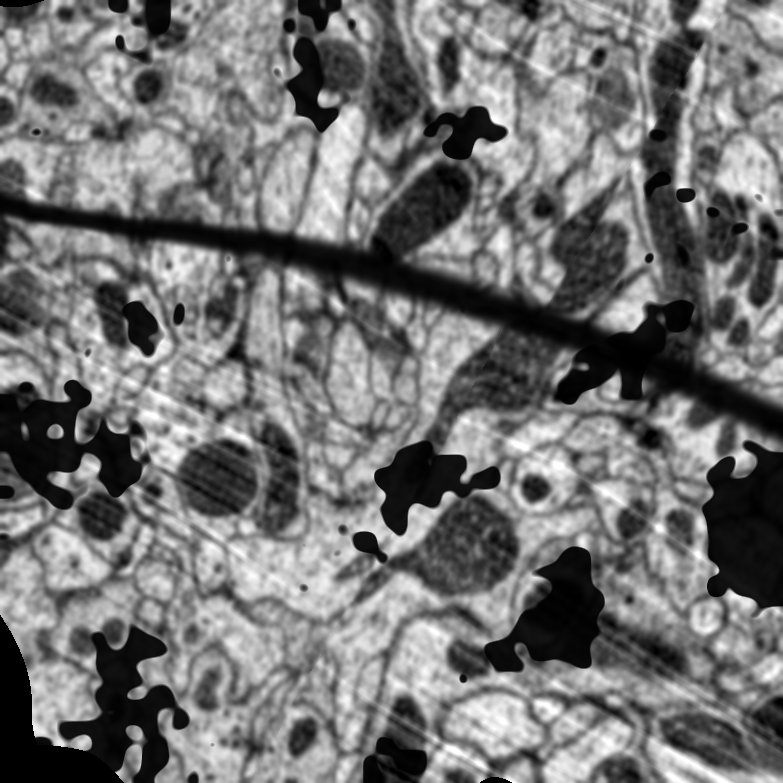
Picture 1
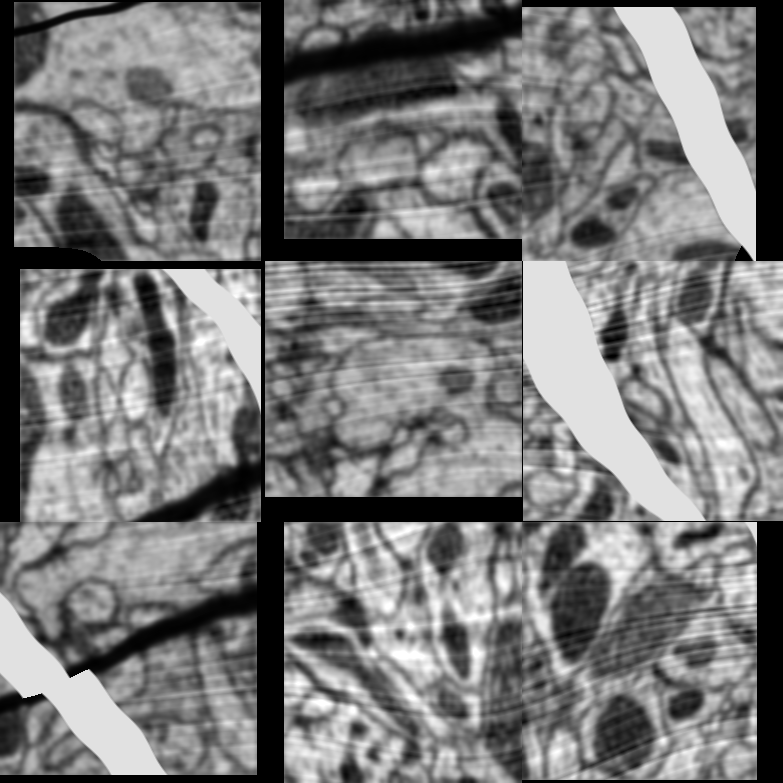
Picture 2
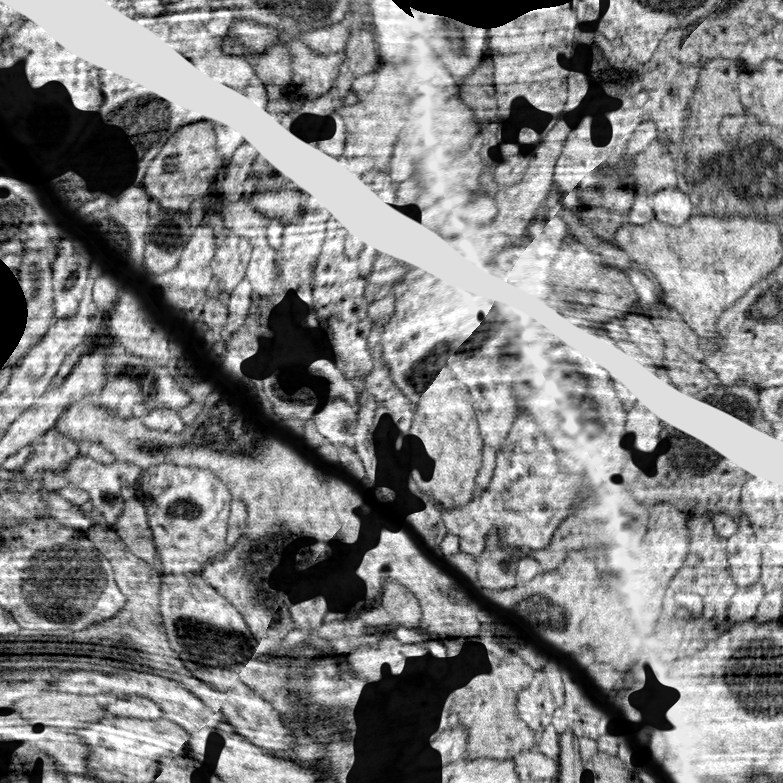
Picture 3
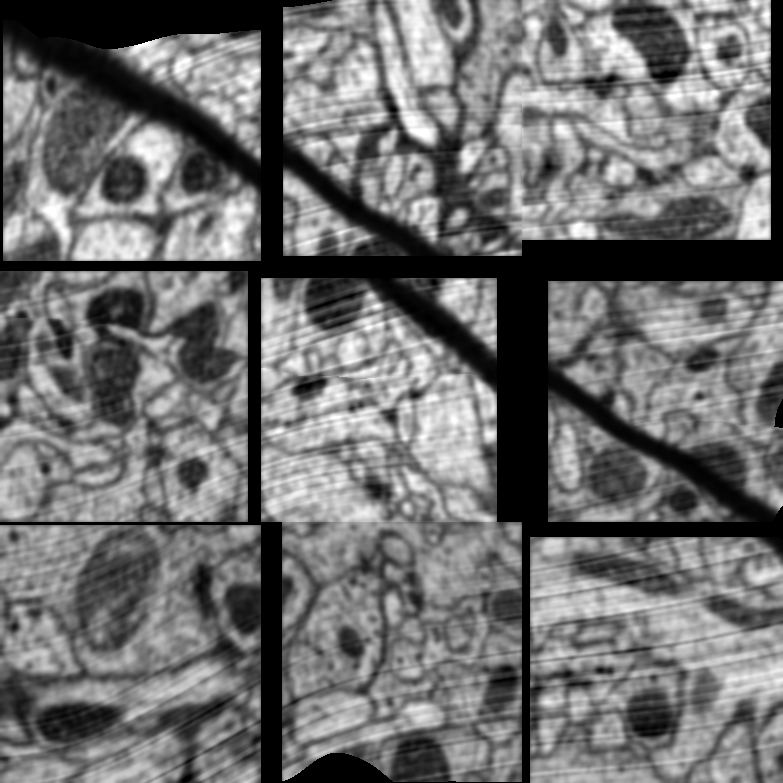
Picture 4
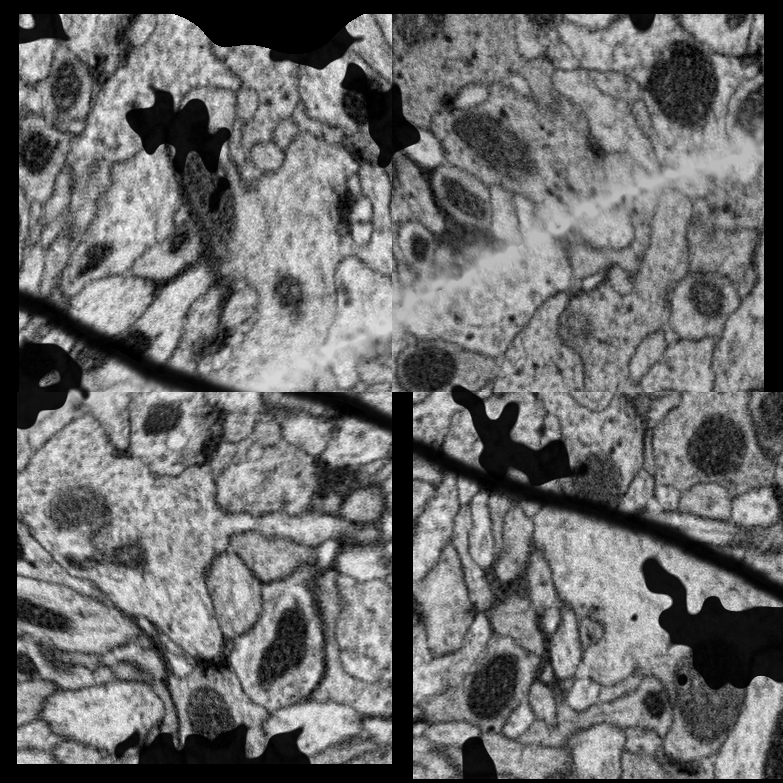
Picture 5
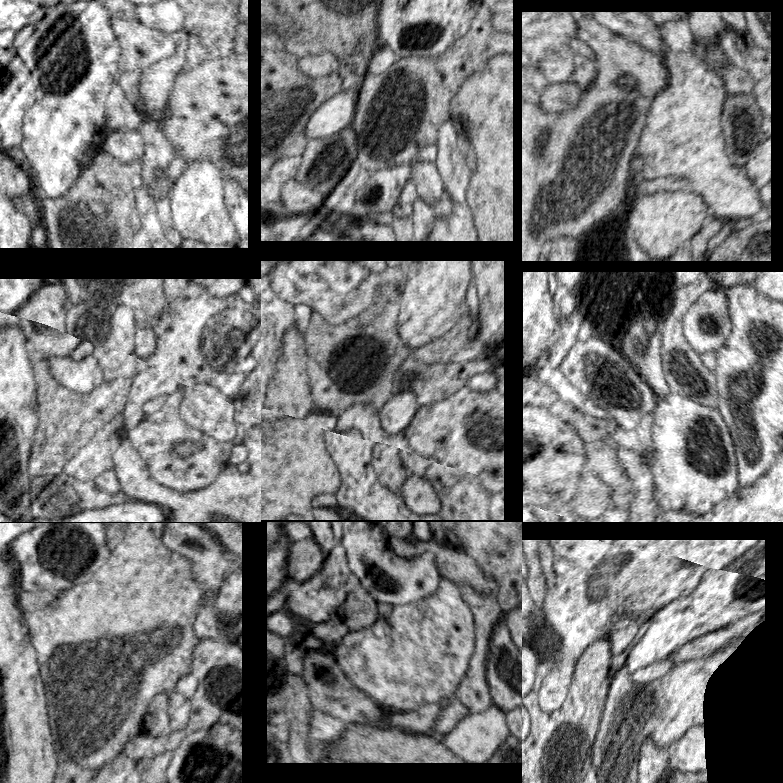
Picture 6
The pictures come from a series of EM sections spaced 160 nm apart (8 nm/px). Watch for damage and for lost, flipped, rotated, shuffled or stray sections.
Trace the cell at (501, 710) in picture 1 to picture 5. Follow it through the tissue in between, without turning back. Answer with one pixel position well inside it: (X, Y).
(119, 718)

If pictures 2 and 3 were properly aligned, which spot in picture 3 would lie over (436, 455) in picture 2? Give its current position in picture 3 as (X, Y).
(670, 245)

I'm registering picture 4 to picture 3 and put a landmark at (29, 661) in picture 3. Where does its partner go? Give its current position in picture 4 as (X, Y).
(61, 713)

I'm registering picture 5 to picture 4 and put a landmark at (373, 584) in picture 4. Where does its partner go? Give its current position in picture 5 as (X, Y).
(335, 583)

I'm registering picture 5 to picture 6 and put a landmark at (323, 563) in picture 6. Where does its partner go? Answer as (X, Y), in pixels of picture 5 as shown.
(482, 543)

